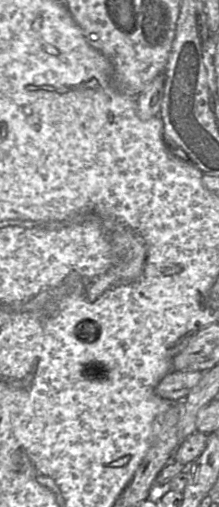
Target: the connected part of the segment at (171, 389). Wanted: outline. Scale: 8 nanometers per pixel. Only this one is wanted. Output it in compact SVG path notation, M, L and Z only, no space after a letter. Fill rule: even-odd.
M173 371L159 382L155 393L167 402L182 402L201 378L200 371Z

